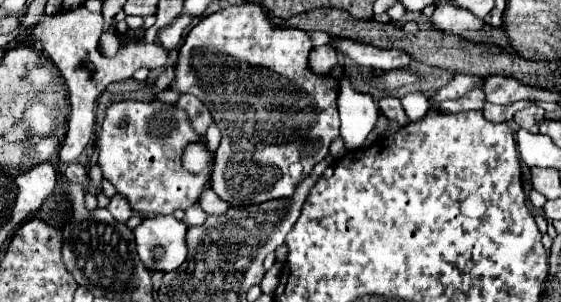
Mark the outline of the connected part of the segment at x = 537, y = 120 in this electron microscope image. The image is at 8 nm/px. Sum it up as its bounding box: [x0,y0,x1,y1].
[513,101,543,133]

